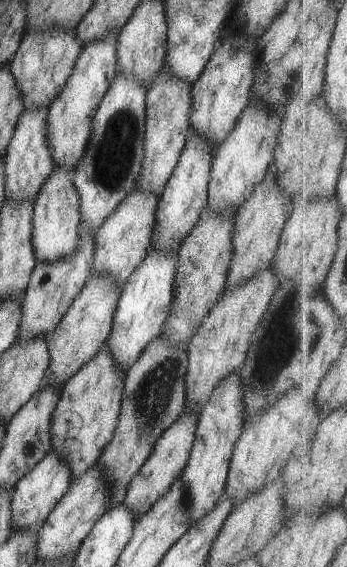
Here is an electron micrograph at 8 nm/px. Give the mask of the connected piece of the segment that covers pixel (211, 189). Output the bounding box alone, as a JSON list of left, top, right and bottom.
[205,97,282,215]

